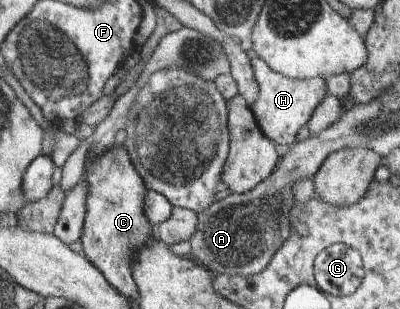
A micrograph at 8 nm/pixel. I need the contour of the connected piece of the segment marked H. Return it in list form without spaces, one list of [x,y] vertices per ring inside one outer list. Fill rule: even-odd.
[[[258,55],[252,59],[256,80],[260,85],[260,98],[251,105],[260,128],[275,143],[293,143],[299,129],[309,123],[319,104],[328,95],[328,83],[321,76],[310,80],[296,80],[273,71]]]

